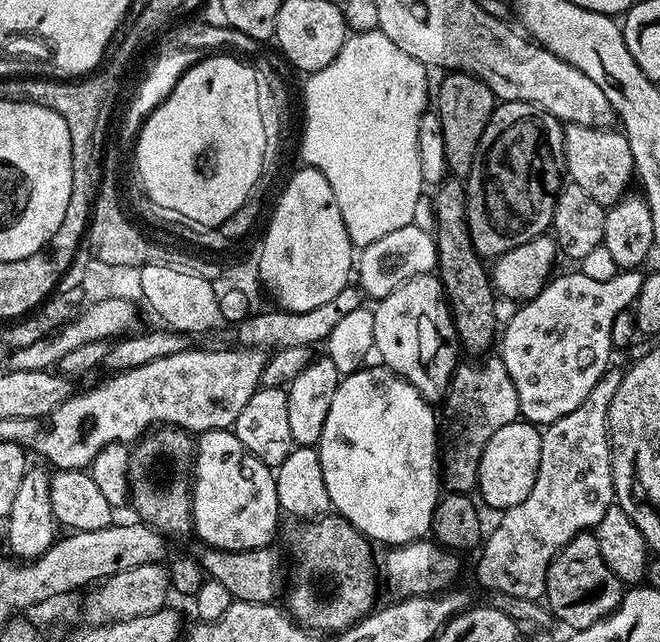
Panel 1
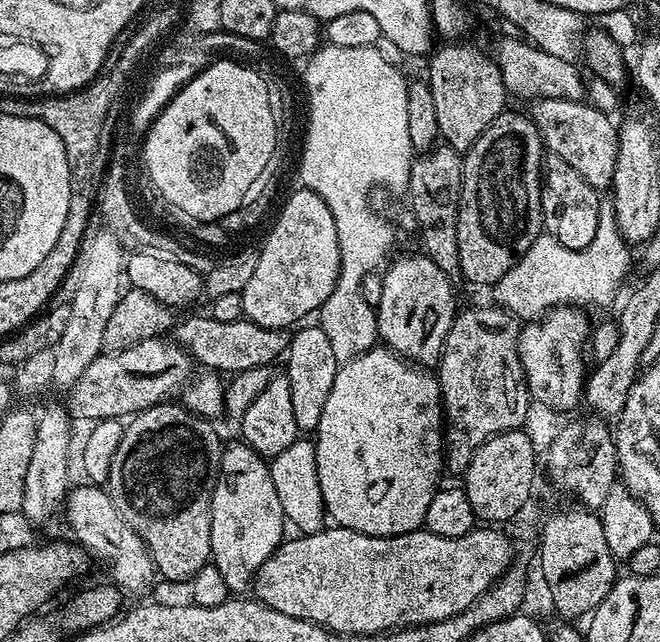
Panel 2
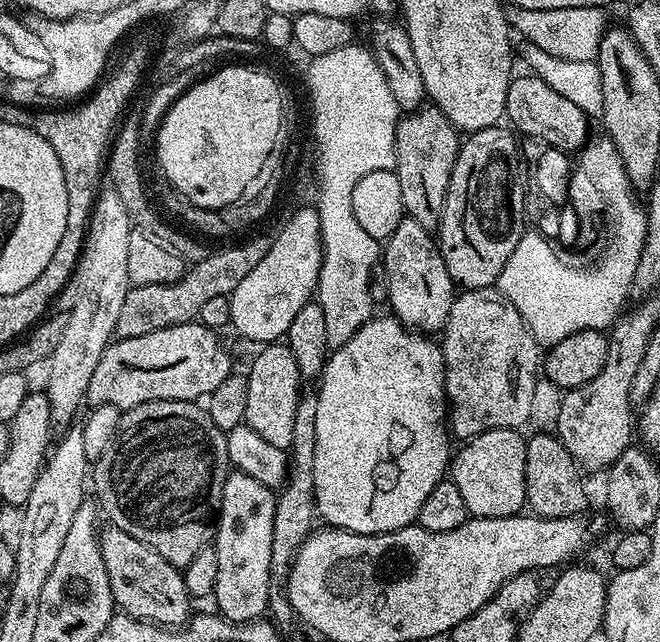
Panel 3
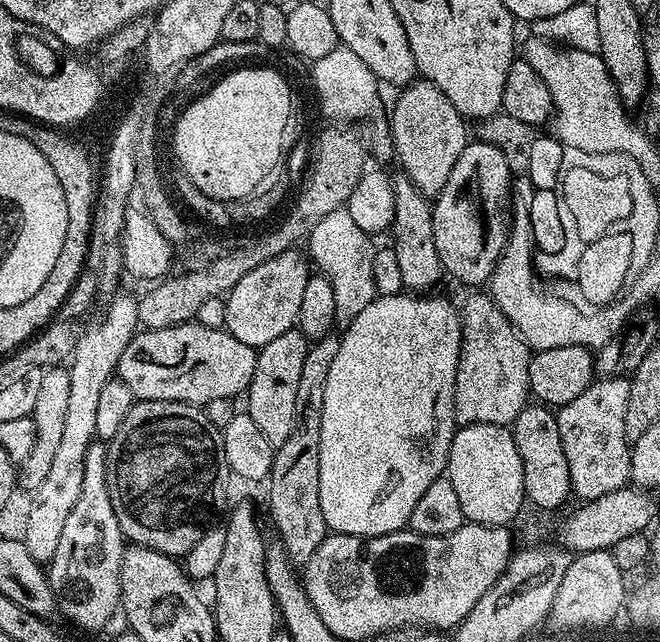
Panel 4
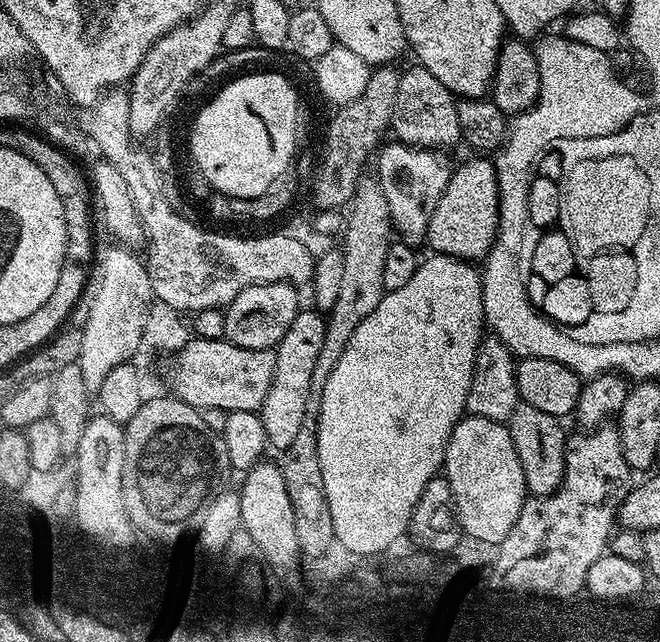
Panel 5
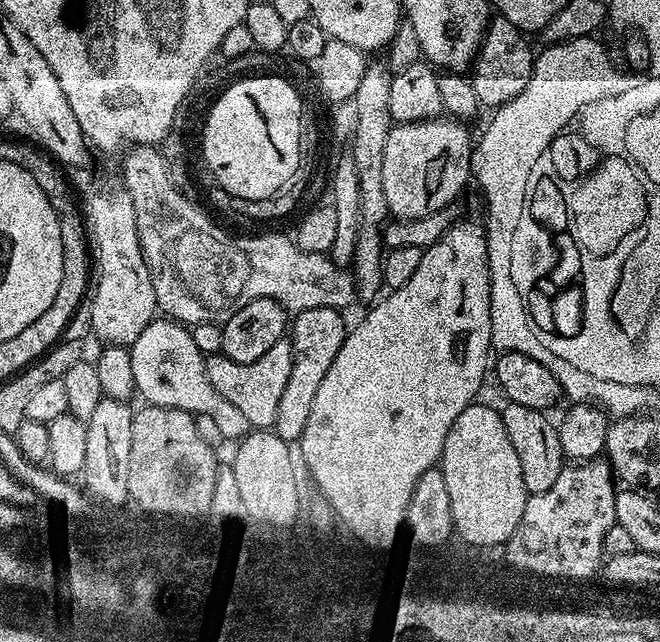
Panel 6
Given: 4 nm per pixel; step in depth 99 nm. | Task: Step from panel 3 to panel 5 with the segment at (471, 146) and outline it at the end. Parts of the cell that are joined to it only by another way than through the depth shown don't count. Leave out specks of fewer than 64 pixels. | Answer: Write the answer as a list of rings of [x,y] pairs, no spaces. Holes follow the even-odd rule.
[[[480,154],[473,157],[473,160],[453,167],[450,182],[446,190],[442,190],[442,198],[438,198],[438,206],[434,206],[434,214],[430,214],[426,244],[432,247],[433,253],[480,262],[492,249],[498,230],[500,191],[495,163]]]

